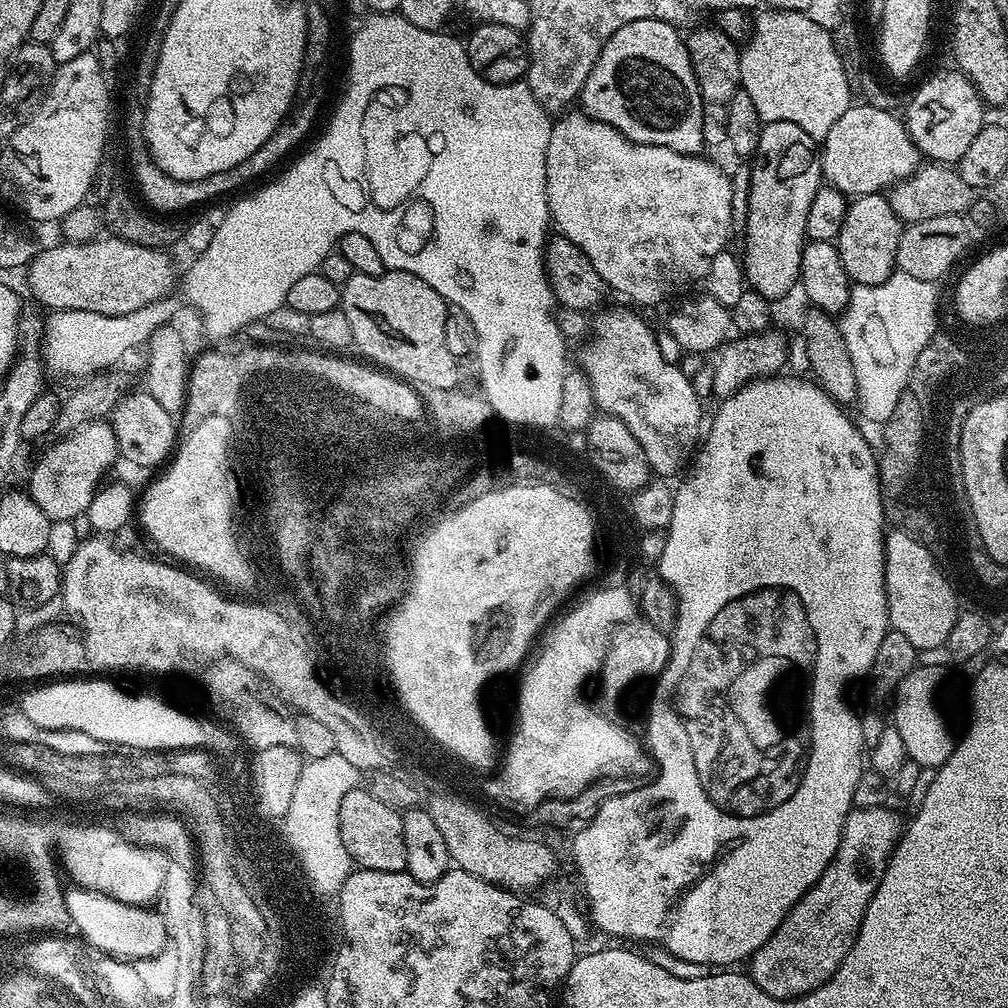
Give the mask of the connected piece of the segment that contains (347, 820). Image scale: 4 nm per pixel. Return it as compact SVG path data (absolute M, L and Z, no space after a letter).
M367 787L352 788L350 794L342 798L340 833L353 865L383 872L405 871L406 838L402 834L401 813L386 802L378 802Z

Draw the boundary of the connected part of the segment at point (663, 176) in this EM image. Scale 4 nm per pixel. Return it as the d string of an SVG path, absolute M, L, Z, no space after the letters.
M568 110L553 123L550 130L550 142L546 145L546 198L548 199L548 215L551 223L558 227L559 235L565 236L586 258L590 258L590 266L598 270L605 285L624 296L629 296L636 304L660 304L667 296L676 296L687 290L691 284L699 285L703 281L710 262L729 247L728 231L732 228L732 184L728 176L716 164L703 160L703 155L687 156L681 152L670 150L666 146L638 144L628 140L623 132L616 131L614 126L606 126L606 122L591 120L583 111Z

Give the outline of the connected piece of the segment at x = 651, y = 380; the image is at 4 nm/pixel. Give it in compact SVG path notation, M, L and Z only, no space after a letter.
M601 307L591 317L593 318L592 332L596 337L581 350L579 371L584 372L590 382L590 390L597 409L603 415L618 418L622 426L626 426L626 430L630 430L630 434L638 438L638 446L642 446L646 454L649 469L660 478L676 475L679 477L685 471L689 461L693 459L694 449L702 436L700 396L696 393L695 386L688 381L687 374L678 365L671 364L664 357L664 352L660 349L660 344L656 341L651 326L638 313L631 312L631 310L636 310L631 307L628 307L629 309L608 307Z

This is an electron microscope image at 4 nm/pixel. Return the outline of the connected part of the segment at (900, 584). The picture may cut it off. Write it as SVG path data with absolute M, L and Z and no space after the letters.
M892 530L884 538L884 589L888 603L888 623L891 631L902 634L910 641L910 646L917 650L928 650L931 647L947 645L950 630L954 630L954 622L958 615L956 601L958 595L951 582L939 567L930 550L922 540L913 538L911 532Z

